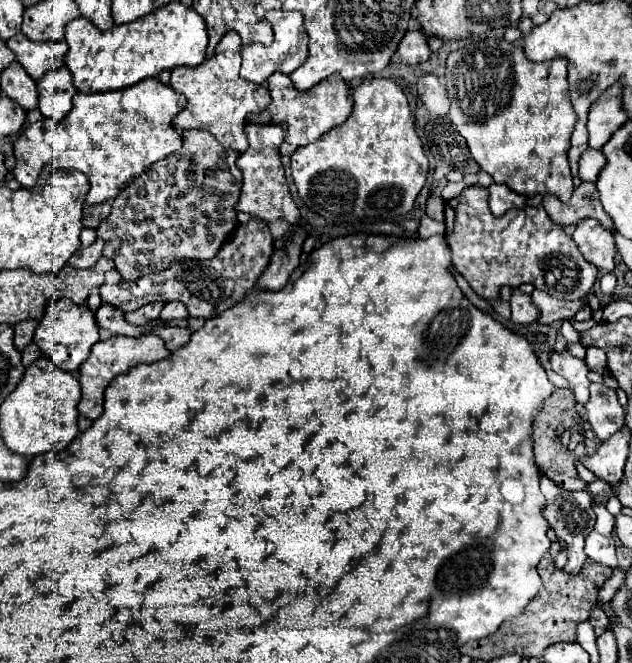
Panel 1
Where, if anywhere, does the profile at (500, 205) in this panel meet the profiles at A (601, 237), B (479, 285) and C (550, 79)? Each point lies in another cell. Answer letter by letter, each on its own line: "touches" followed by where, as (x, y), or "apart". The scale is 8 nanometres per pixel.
A: apart
B: touches (491, 210)
C: touches (511, 189)

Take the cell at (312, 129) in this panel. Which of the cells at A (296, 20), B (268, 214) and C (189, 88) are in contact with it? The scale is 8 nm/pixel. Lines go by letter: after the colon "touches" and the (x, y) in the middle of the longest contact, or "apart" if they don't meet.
A: touches (277, 71)
B: touches (284, 135)
C: touches (270, 97)

